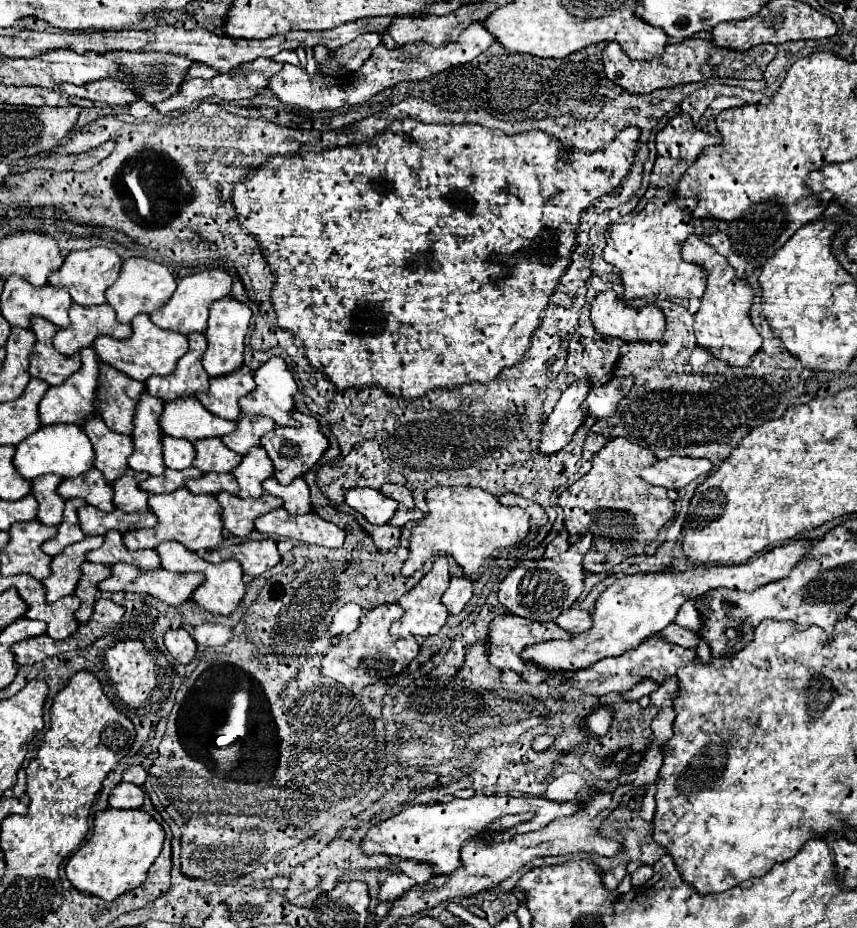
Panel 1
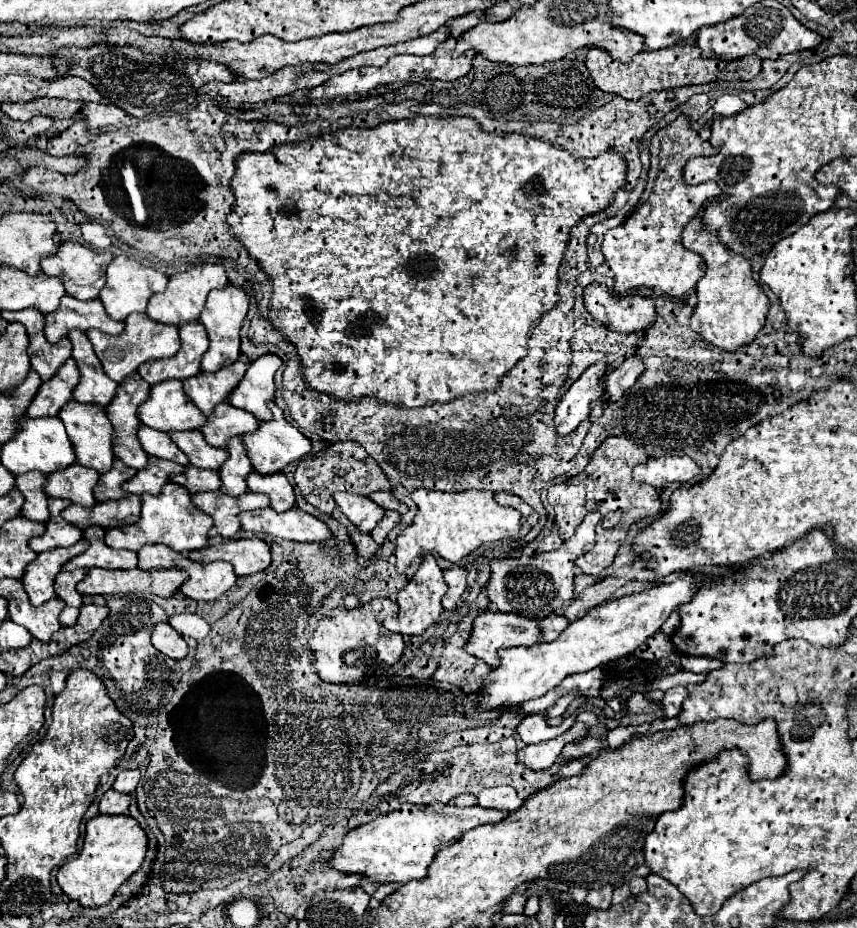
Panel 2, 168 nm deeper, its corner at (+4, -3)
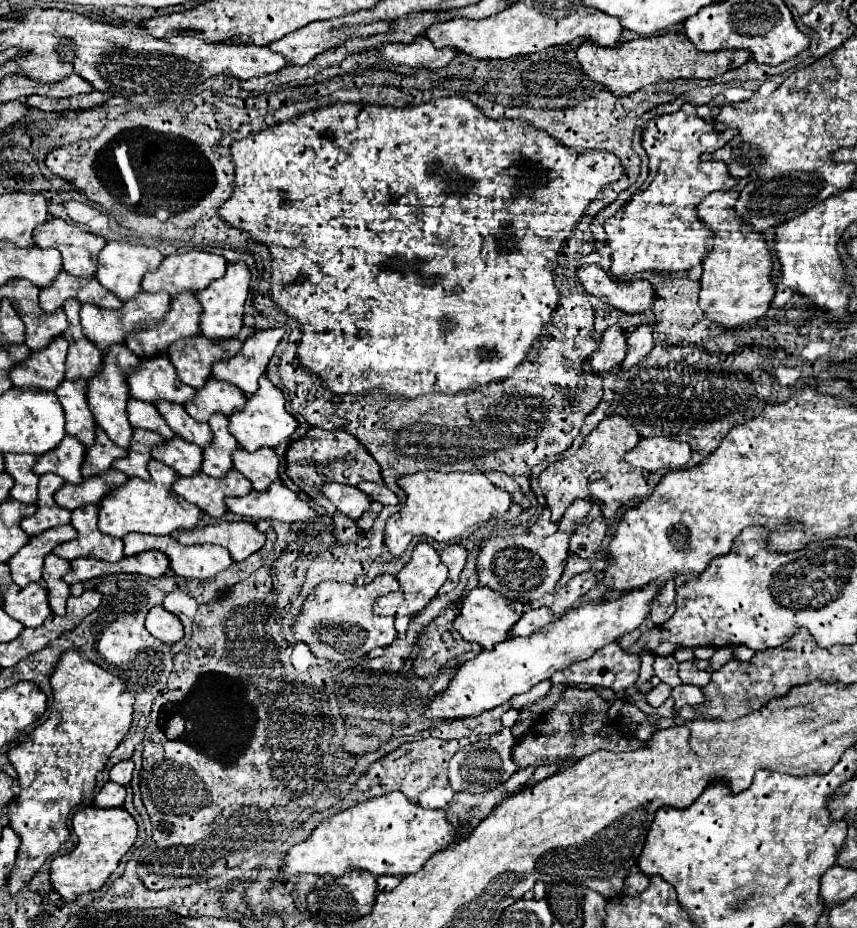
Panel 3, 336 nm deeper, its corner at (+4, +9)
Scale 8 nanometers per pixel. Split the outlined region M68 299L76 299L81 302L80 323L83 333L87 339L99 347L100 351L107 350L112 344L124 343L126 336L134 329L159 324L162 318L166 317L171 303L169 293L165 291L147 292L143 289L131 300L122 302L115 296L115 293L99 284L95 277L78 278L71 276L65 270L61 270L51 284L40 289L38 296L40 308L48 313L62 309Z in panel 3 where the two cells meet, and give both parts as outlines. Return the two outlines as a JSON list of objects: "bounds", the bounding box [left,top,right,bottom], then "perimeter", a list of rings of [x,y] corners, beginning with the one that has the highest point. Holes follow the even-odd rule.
[{"bounds":[38,270,123,313],"perimeter":[[[61,270],[53,282],[40,289],[38,302],[40,308],[48,313],[62,309],[68,299],[76,299],[81,304],[95,304],[108,310],[119,309],[123,302],[115,293],[99,284],[95,277],[78,278]]]},{"bounds":[80,289,171,351],"perimeter":[[[142,289],[134,298],[123,302],[119,309],[108,310],[95,306],[95,304],[82,304],[80,308],[80,323],[87,339],[99,347],[100,351],[105,351],[112,344],[124,343],[126,336],[134,329],[159,324],[162,318],[166,317],[170,303],[171,296],[169,293],[165,291],[147,292]]]}]

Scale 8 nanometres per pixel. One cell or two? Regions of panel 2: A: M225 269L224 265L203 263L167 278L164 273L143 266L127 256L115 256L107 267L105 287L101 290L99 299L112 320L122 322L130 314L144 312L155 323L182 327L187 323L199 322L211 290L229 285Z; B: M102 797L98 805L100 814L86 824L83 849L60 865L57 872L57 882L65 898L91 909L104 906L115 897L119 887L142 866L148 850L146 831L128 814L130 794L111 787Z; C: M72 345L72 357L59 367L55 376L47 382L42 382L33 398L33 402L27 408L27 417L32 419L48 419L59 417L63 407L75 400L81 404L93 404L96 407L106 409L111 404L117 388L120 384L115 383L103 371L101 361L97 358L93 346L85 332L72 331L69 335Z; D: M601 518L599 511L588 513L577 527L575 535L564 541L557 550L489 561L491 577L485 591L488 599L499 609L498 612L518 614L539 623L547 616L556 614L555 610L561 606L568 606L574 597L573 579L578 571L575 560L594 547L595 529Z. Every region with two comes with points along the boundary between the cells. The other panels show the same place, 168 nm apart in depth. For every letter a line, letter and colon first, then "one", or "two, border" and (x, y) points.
A: two, border (169, 278), (163, 290), (157, 292), (148, 300), (146, 312)
B: two, border (100, 814), (114, 814), (128, 814)
C: two, border (71, 357), (76, 361), (80, 376), (77, 386), (73, 391), (74, 399)
D: one

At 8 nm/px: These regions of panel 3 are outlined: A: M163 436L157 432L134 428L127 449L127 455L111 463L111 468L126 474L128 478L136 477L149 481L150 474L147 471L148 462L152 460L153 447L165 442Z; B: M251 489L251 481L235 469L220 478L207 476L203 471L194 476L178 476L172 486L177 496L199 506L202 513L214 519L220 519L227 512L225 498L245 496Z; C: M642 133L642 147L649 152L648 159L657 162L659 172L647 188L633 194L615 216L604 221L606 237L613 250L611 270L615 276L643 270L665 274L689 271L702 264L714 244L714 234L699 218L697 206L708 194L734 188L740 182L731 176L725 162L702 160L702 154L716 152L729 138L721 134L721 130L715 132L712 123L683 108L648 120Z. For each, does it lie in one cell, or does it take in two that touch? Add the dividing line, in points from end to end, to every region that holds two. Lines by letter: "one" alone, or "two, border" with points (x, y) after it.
A: one
B: one
C: one

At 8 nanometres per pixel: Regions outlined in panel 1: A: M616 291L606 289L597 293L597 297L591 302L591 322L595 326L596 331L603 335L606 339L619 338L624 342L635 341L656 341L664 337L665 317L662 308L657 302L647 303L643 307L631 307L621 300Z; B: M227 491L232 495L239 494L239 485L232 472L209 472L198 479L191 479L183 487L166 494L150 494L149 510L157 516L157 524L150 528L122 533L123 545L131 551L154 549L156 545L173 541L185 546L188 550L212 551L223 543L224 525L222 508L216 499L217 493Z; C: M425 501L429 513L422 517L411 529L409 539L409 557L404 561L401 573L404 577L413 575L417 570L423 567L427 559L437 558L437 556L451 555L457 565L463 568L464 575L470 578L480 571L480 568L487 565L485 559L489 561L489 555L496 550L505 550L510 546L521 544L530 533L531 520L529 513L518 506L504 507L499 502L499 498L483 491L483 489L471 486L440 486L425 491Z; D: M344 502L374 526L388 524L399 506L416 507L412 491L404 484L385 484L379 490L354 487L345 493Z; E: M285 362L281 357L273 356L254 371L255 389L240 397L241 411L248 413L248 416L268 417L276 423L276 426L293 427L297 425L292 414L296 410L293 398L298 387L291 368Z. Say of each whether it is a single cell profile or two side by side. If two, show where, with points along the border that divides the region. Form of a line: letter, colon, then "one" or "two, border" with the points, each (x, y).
A: one
B: two, border (184, 486), (194, 493), (208, 493), (215, 496)
C: one
D: two, border (377, 490), (380, 490), (400, 505)
E: one

